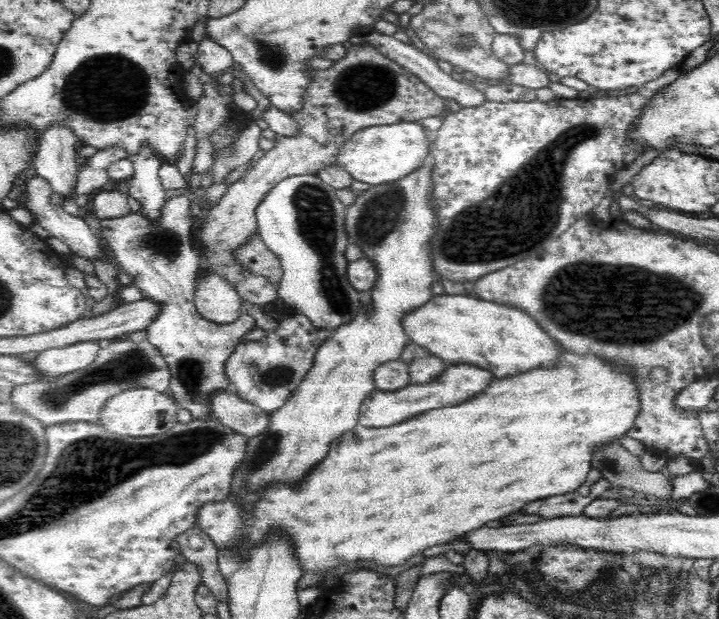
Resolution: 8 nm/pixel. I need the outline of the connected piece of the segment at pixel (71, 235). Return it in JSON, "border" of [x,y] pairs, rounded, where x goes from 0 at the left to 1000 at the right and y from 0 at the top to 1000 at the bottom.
{"border":[[[45,284],[42,291],[33,296],[33,315],[29,331],[36,334],[47,349],[49,359],[56,362],[58,368],[67,372],[68,378],[79,386],[88,388],[100,409],[108,414],[129,420],[140,418],[143,407],[139,386],[129,373],[129,368],[113,349],[95,346],[83,331],[78,331],[72,325],[72,310],[70,296],[57,284]]]}

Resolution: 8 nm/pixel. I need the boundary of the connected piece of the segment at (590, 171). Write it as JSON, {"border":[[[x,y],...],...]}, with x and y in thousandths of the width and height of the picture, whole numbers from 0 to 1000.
{"border":[[[890,144],[885,150],[871,152],[862,158],[807,158],[807,165],[793,160],[793,174],[787,171],[768,171],[759,165],[751,165],[747,158],[739,163],[684,163],[676,160],[669,170],[658,173],[641,173],[615,191],[616,199],[609,212],[609,223],[601,234],[599,252],[601,267],[601,334],[609,347],[609,368],[604,384],[598,388],[601,399],[601,422],[604,422],[604,446],[606,452],[618,449],[618,454],[645,457],[662,454],[669,446],[704,433],[722,420],[740,415],[755,402],[765,388],[773,388],[784,378],[798,359],[814,354],[823,344],[826,333],[832,333],[843,320],[846,299],[853,291],[855,281],[871,271],[887,250],[898,246],[898,234],[890,234],[887,228],[879,228],[876,212],[879,202],[886,199],[886,191],[892,186],[892,178],[903,166],[908,149],[903,144]]]}

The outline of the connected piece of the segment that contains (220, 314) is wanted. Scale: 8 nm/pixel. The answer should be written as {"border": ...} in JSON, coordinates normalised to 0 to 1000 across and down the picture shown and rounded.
{"border":[[[278,438],[270,460],[270,491],[284,515],[306,523],[324,522],[338,504],[337,480],[312,446]]]}

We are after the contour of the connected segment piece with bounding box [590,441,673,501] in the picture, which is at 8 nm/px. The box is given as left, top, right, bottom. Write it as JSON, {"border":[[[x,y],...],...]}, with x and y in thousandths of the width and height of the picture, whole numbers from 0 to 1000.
{"border":[[[851,712],[826,725],[821,750],[822,756],[834,761],[836,771],[846,775],[851,787],[879,790],[918,808],[935,808],[936,771],[919,761],[898,761],[890,738],[876,732],[860,714]]]}

